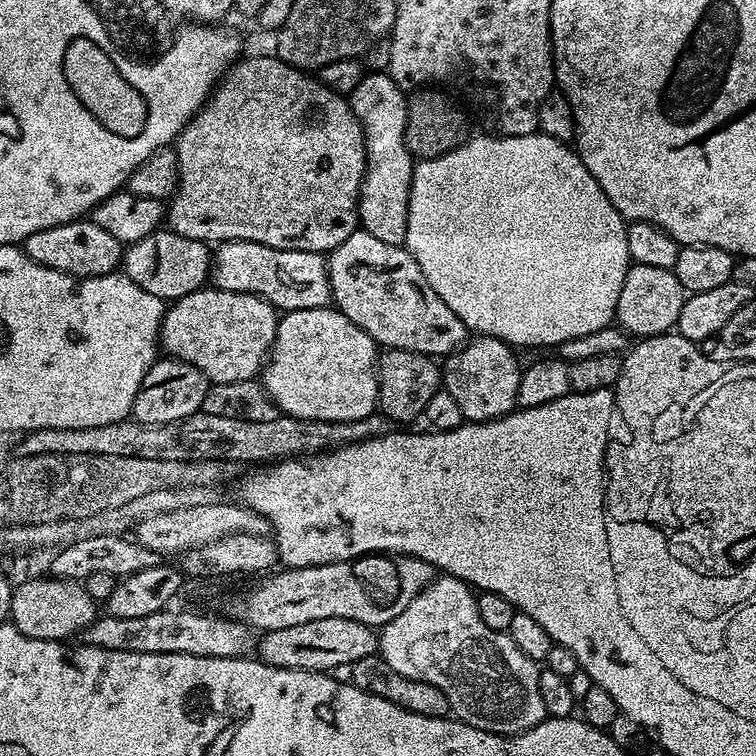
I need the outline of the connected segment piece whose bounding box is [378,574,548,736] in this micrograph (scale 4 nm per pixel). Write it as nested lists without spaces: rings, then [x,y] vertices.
[[[447,574],[437,575],[428,587],[422,589],[395,618],[378,632],[378,655],[388,663],[390,670],[406,674],[418,682],[430,682],[446,694],[451,715],[463,724],[486,730],[499,736],[517,736],[542,722],[548,716],[546,702],[538,691],[541,665],[526,658],[507,632],[490,630],[478,614],[477,593],[458,578]]]

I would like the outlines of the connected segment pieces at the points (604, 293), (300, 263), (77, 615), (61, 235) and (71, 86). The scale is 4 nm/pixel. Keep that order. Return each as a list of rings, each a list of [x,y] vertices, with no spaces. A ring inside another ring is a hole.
[[[495,134],[473,135],[454,150],[438,158],[419,161],[412,170],[410,202],[408,203],[408,229],[404,244],[408,253],[418,262],[426,282],[450,306],[450,310],[459,312],[462,322],[473,333],[481,336],[493,336],[505,340],[507,344],[520,348],[548,348],[570,338],[582,338],[582,334],[594,334],[594,330],[609,327],[615,321],[618,294],[622,294],[622,282],[630,267],[626,230],[628,224],[614,210],[610,198],[602,194],[602,186],[594,182],[594,174],[586,170],[576,153],[565,141],[549,136],[533,134],[530,136],[498,136]]]
[[[226,240],[212,257],[211,283],[222,290],[254,294],[270,302],[281,313],[327,308],[332,304],[328,261],[319,252],[274,250],[258,242]]]
[[[24,580],[12,590],[10,623],[30,640],[67,641],[96,621],[98,604],[86,594],[83,583],[74,580]]]
[[[91,218],[50,226],[50,230],[38,230],[38,234],[30,234],[30,238],[24,240],[22,247],[34,262],[81,280],[117,271],[121,267],[125,250],[125,245],[120,244],[118,238],[102,230],[102,226],[95,224]]]
[[[73,42],[66,46],[63,83],[77,105],[105,130],[110,130],[110,134],[118,134],[118,138],[138,138],[138,134],[142,134],[148,117],[146,102],[142,94],[122,78],[122,70],[114,66],[110,54],[102,46],[87,42]]]

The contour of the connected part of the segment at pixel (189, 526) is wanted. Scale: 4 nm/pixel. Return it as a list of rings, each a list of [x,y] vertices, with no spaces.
[[[219,502],[216,505],[195,506],[188,510],[171,511],[168,514],[154,514],[154,518],[149,518],[135,527],[135,539],[161,557],[172,558],[175,552],[183,554],[192,548],[218,542],[218,538],[226,538],[230,534],[269,535],[270,525],[265,516],[252,508],[245,508],[243,503],[235,503]]]

